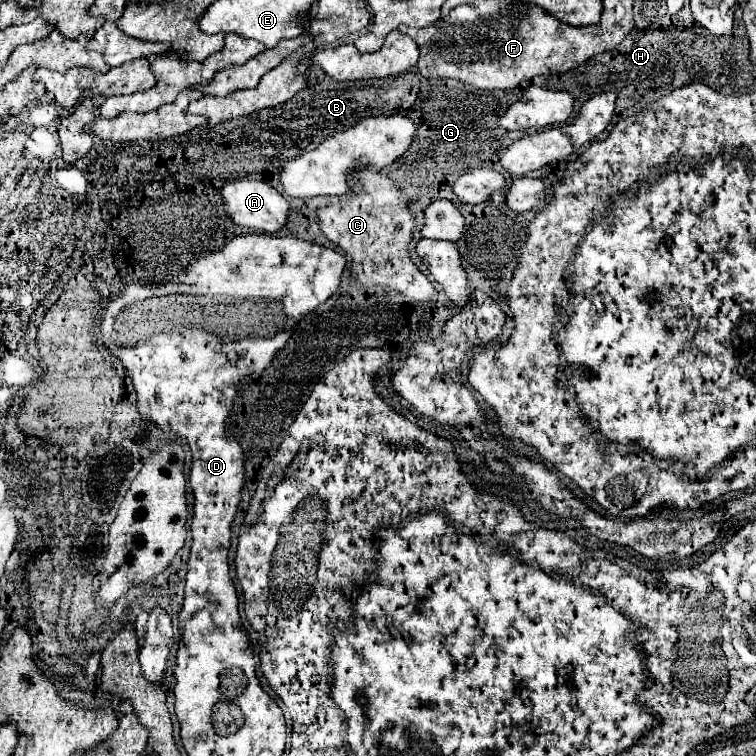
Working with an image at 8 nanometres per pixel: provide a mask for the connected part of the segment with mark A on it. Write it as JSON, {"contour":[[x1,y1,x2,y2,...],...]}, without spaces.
{"contour":[[244,179,244,181,226,183,222,187,222,197,224,197,224,203,226,203,226,213,230,215,230,219,236,225,260,229,264,233,276,233,288,223,288,213,290,213,288,201,284,199,282,193,278,193,278,189,274,189,266,181]]}

